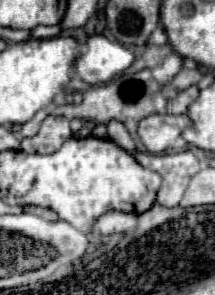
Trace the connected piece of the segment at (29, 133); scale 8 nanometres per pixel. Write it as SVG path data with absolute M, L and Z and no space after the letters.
M38 111L30 121L26 121L26 123L20 127L20 135L22 135L22 137L34 137L34 135L38 133L40 123L44 121L44 117L46 117L46 111Z

